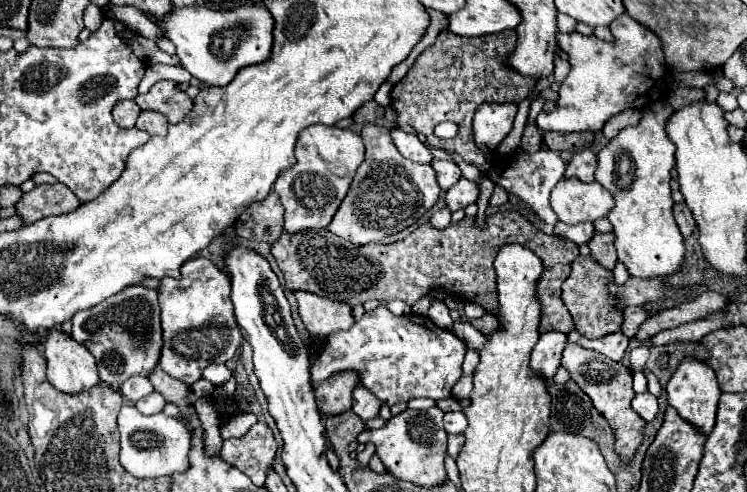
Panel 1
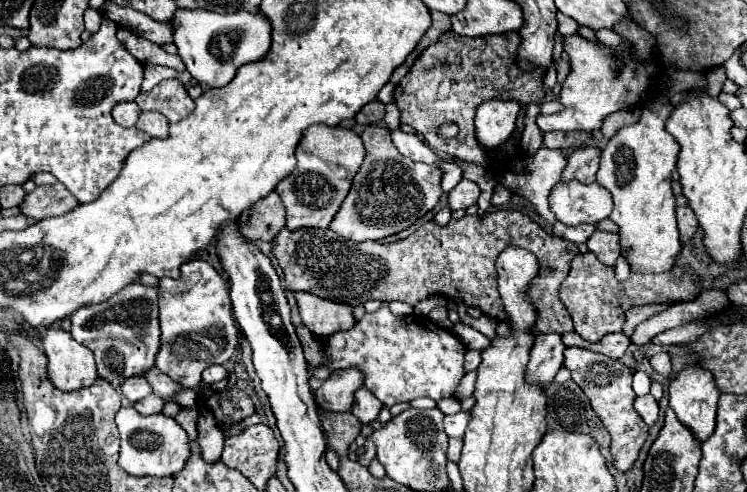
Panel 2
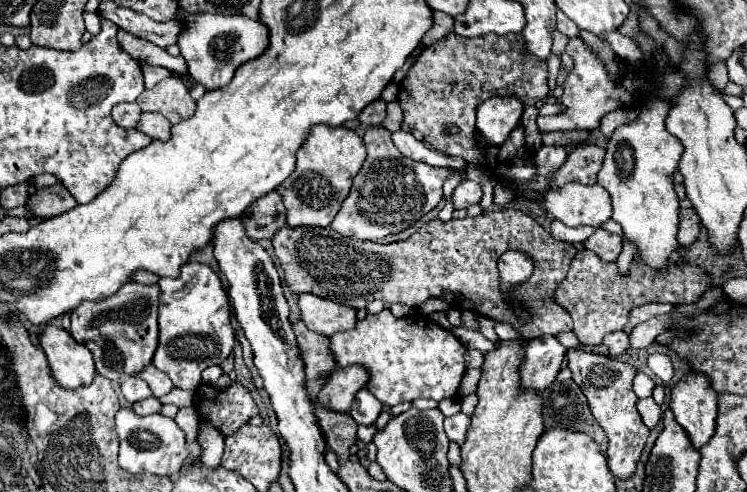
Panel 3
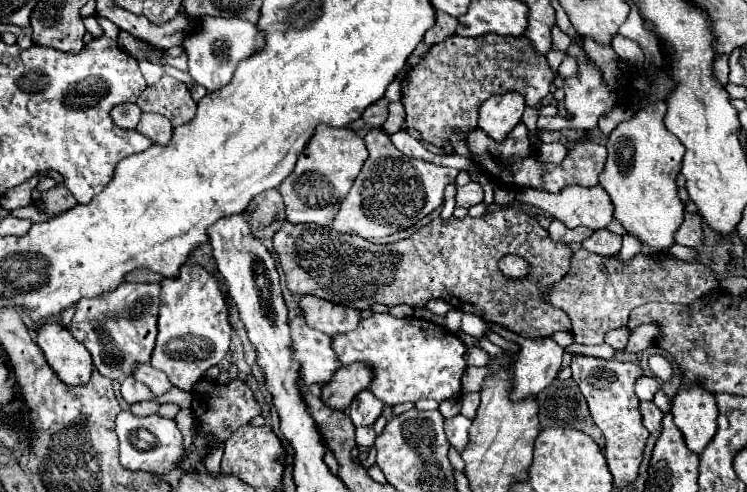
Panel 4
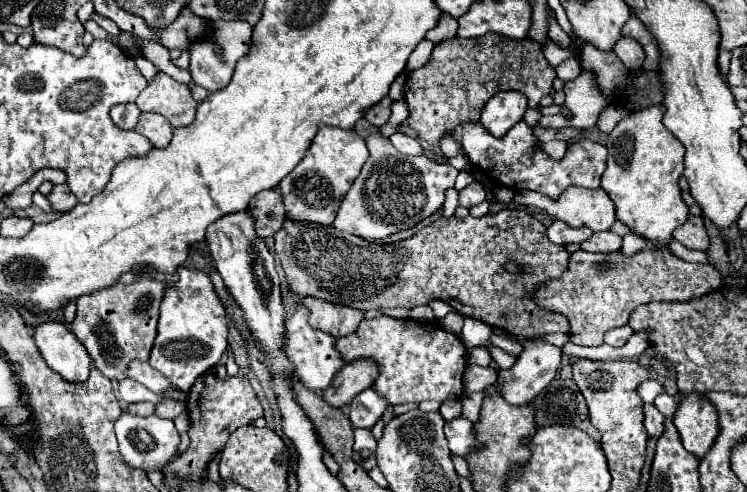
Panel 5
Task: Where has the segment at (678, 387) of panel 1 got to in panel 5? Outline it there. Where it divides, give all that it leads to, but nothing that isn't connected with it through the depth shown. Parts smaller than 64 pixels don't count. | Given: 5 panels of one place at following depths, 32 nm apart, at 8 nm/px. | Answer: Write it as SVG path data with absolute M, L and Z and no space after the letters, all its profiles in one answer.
M688 394L682 398L674 424L682 436L684 448L696 458L704 458L720 434L716 410L700 394Z

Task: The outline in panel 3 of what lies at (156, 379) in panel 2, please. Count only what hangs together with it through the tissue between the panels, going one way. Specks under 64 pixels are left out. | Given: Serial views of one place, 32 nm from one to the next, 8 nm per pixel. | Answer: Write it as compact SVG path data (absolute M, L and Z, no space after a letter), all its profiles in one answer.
M154 366L142 368L136 376L144 378L144 382L150 386L150 390L152 390L154 396L164 396L164 394L168 394L174 388L172 382L170 382L170 378L164 372L160 372L158 368L154 368Z

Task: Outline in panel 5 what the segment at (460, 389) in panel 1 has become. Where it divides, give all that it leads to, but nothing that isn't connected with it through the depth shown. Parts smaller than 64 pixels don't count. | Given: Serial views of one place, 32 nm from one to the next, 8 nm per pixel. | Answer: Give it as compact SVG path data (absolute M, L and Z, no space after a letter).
M468 366L464 372L464 390L466 392L478 392L488 390L496 380L498 370L494 366L482 368L482 366Z

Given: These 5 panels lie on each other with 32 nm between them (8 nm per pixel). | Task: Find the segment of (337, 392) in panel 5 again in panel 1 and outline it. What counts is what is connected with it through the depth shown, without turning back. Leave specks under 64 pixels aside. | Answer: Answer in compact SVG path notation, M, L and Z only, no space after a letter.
M338 372L336 376L326 378L316 390L316 404L322 414L342 414L352 406L352 392L360 386L356 372Z

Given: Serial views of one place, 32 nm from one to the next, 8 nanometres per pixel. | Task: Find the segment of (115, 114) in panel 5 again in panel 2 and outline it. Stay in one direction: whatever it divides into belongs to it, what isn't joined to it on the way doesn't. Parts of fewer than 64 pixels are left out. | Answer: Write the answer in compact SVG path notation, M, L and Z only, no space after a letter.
M120 102L112 110L112 118L124 128L132 128L138 122L138 116L140 116L140 108L136 102Z

